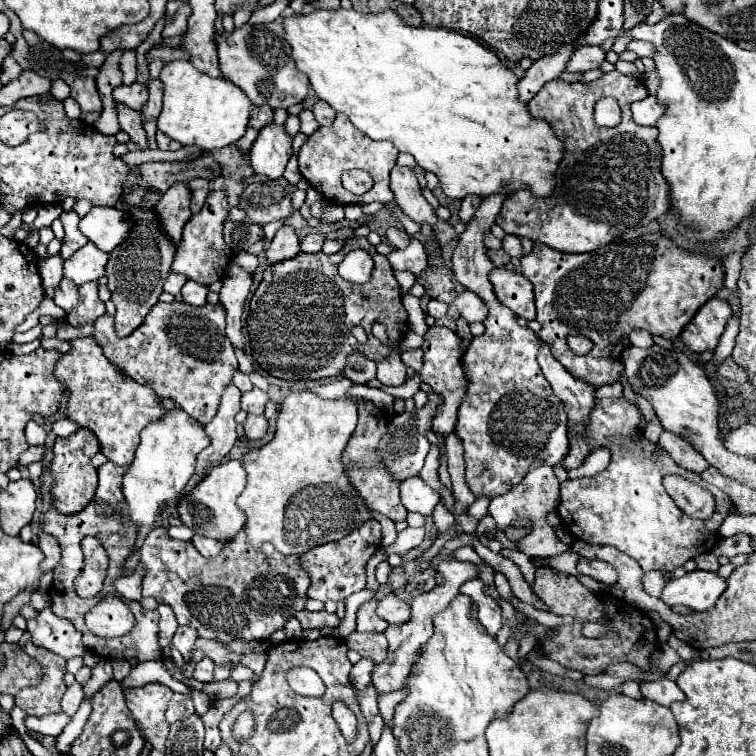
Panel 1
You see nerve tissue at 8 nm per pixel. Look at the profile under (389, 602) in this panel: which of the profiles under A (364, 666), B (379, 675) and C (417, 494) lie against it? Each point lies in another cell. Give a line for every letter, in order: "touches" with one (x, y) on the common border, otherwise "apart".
A: apart
B: touches (408, 619)
C: apart

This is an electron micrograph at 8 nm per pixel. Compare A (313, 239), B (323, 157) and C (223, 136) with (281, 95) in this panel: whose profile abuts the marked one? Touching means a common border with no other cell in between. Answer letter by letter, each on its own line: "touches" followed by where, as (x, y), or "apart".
A: apart
B: apart
C: touches (239, 87)

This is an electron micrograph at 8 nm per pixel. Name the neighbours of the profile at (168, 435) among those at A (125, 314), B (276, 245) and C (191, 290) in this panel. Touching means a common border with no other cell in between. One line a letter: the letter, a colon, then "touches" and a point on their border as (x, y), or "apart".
A: apart
B: apart
C: apart

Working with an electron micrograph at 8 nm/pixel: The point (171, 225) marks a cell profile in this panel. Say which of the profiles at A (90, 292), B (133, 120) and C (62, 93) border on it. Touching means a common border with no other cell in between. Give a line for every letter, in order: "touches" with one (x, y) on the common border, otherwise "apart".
A: apart
B: apart
C: apart

